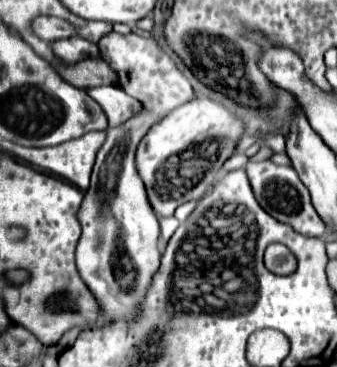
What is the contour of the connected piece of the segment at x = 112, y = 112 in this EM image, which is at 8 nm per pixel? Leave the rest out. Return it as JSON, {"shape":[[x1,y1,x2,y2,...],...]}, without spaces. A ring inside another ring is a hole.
{"shape":[[108,85,108,86,102,86,98,87,98,89,92,89,92,91,88,91,90,95,92,95,92,99,104,109,104,113,106,113,106,117,108,117,108,126,109,127,118,127,120,123,124,123,126,119,130,119,135,114,139,113,142,110,142,105,140,102,126,94,119,86,117,85]]}

